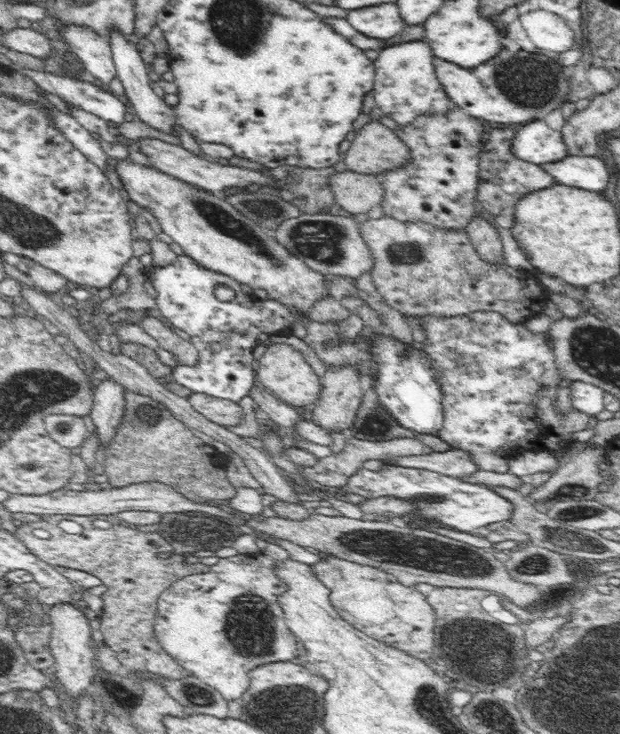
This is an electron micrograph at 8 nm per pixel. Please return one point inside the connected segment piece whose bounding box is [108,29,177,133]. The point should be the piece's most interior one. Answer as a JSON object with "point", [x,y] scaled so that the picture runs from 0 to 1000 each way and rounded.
{"point":[208,89]}

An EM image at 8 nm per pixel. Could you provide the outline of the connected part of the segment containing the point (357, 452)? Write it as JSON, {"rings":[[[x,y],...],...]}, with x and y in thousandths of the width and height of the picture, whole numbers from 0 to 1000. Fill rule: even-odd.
{"rings":[[[561,594],[556,609],[547,617],[535,617],[532,621],[513,625],[508,635],[487,636],[487,650],[497,655],[518,659],[518,662],[552,663],[561,659],[561,651],[576,646],[585,638],[590,627],[619,627],[619,624],[642,624],[642,621],[674,621],[694,619],[698,613],[669,597],[635,597],[619,602],[597,602],[595,599],[577,599]]]}

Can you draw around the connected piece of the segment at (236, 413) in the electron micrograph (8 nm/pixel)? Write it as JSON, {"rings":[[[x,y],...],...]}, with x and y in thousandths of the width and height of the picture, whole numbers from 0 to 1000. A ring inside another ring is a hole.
{"rings":[[[310,535],[300,544],[327,568],[355,580],[384,580],[395,571],[395,561],[390,560],[387,550],[374,545],[329,535]]]}

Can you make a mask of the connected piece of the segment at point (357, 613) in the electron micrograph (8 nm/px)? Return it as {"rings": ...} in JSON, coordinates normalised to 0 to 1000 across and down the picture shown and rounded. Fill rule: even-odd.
{"rings":[[[515,755],[518,763],[500,770],[510,786],[532,802],[532,819],[545,837],[571,856],[681,901],[695,898],[702,880],[702,831],[679,807],[645,796],[635,783],[611,774],[573,768]]]}

